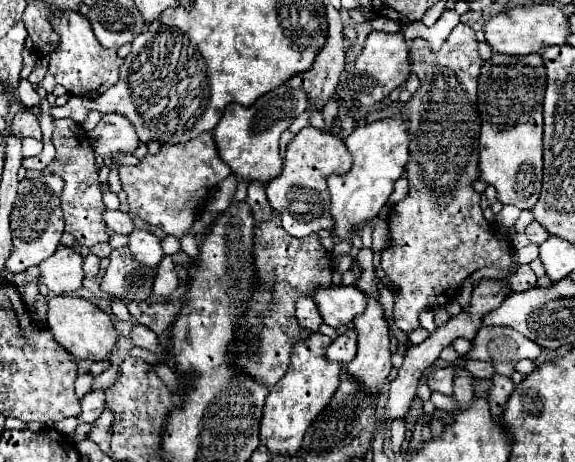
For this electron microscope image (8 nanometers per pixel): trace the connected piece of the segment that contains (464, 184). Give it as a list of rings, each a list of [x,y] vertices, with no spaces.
[[[458,24],[438,52],[434,52],[424,38],[410,40],[408,48],[412,72],[416,72],[416,76],[420,78],[418,92],[412,96],[408,104],[392,104],[368,116],[368,122],[392,114],[400,114],[408,120],[410,162],[406,164],[406,178],[410,182],[410,192],[402,202],[394,206],[394,214],[390,214],[388,218],[390,244],[382,252],[382,268],[386,276],[400,288],[394,298],[394,322],[406,334],[420,326],[418,314],[424,308],[438,308],[450,304],[456,298],[462,282],[472,272],[486,266],[516,266],[512,262],[510,244],[498,238],[494,226],[484,220],[480,208],[480,194],[476,194],[472,188],[472,182],[478,180],[476,142],[480,136],[480,116],[476,108],[476,88],[482,66],[474,30],[468,24]]]

